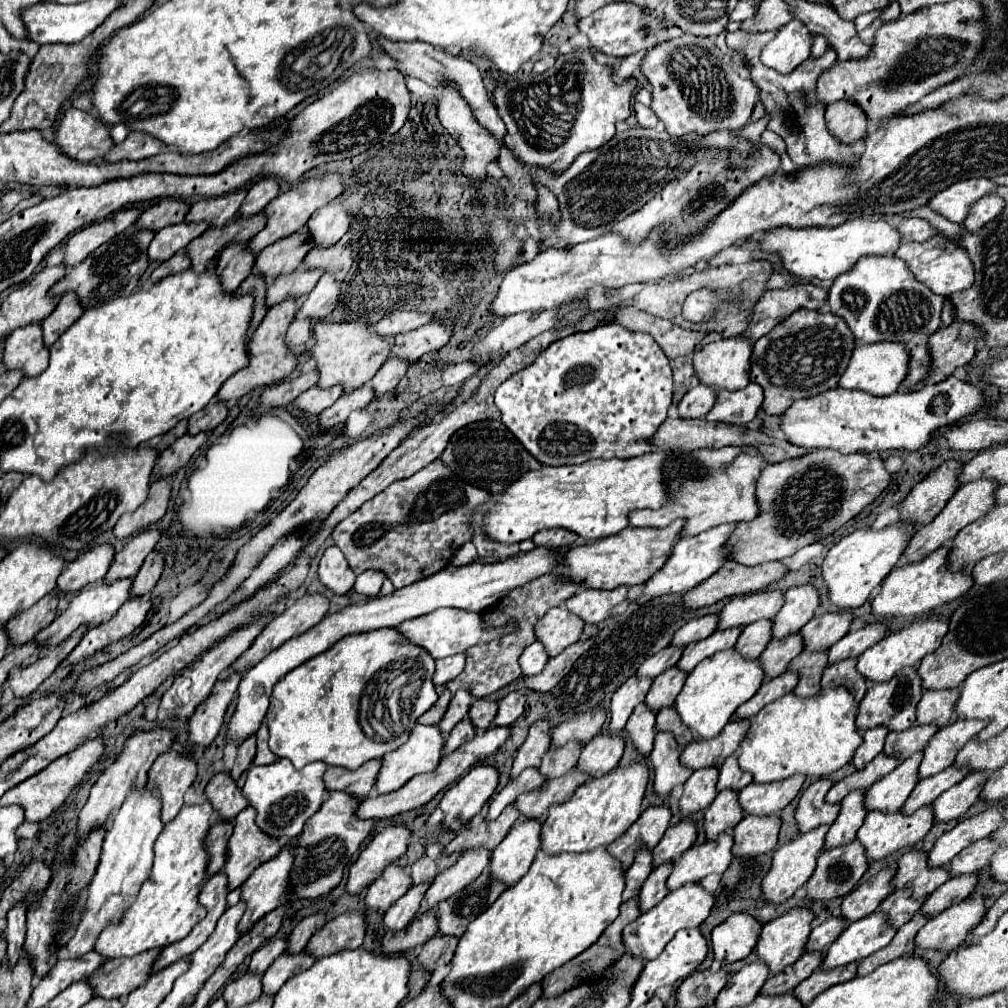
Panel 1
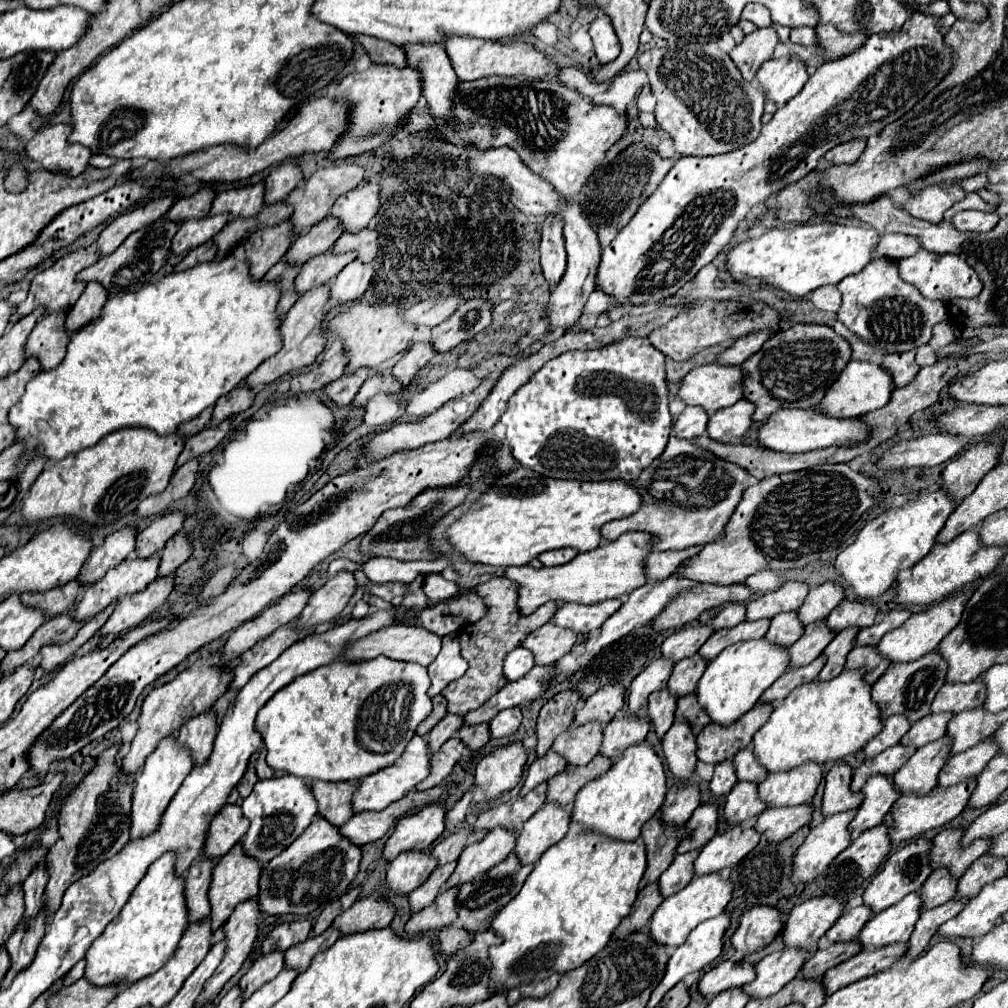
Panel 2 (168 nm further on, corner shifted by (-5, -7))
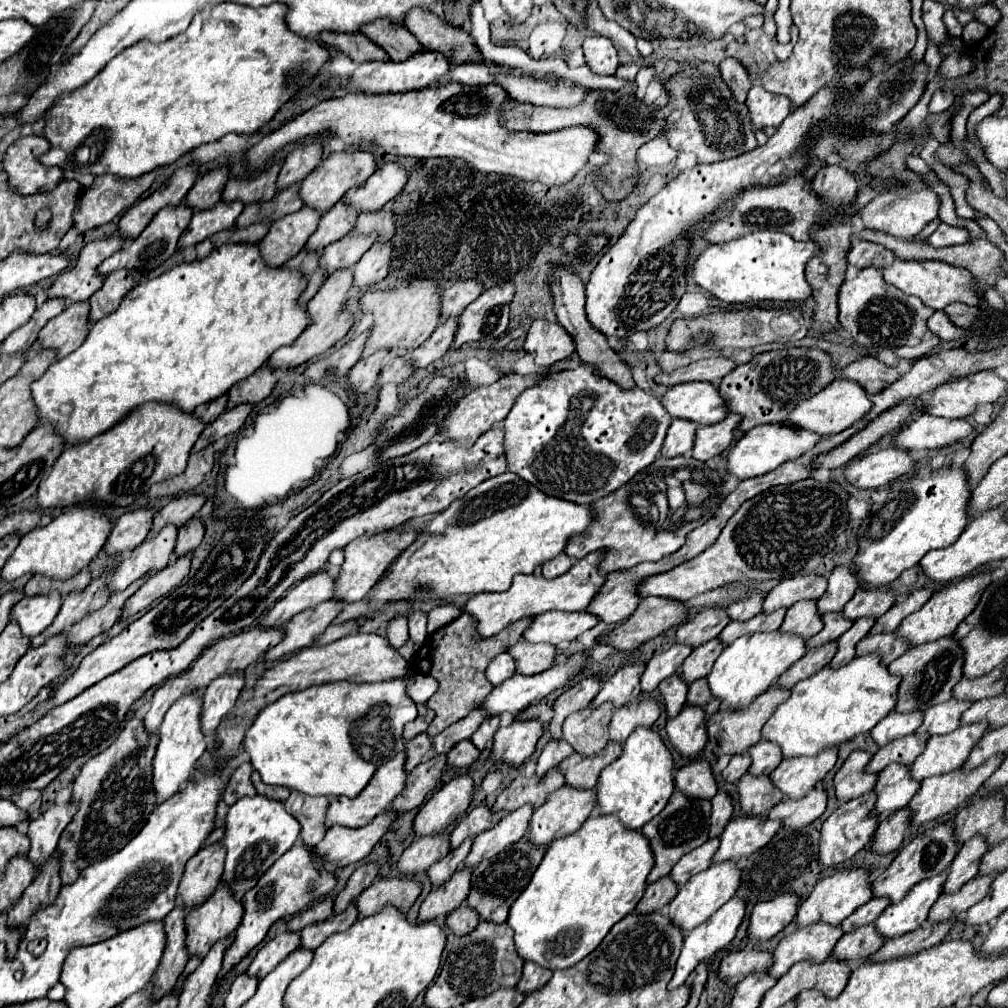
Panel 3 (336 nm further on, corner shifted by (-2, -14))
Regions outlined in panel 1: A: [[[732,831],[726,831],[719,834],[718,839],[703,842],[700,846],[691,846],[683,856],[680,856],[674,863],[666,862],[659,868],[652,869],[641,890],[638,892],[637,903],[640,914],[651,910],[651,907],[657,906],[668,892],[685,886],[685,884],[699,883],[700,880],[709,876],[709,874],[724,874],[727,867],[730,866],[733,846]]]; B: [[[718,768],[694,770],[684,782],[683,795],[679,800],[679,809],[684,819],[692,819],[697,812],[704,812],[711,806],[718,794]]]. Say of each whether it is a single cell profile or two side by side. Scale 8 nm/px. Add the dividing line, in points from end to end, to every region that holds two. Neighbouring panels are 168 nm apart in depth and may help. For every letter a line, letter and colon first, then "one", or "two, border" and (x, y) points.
A: two, border (672, 863), (669, 875), (665, 881), (669, 891)
B: one

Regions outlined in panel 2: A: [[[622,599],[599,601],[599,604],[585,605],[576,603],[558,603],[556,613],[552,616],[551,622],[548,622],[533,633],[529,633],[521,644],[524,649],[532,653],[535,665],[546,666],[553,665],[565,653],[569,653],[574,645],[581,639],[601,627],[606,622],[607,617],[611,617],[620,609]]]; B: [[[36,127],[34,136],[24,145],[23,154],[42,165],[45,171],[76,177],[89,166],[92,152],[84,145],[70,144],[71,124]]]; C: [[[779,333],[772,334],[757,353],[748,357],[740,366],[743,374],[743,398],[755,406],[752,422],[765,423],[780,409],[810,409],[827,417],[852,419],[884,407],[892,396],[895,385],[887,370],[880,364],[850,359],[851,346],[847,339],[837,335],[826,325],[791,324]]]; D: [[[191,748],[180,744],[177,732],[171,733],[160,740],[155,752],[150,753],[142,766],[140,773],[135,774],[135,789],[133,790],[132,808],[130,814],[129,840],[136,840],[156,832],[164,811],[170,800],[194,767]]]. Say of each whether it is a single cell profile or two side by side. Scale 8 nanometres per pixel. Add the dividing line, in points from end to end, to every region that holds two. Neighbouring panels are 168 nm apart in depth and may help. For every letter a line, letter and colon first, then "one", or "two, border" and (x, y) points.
A: two, border (550, 622), (564, 628), (570, 628), (581, 637)
B: one
C: two, border (850, 359), (831, 384), (813, 408)
D: one

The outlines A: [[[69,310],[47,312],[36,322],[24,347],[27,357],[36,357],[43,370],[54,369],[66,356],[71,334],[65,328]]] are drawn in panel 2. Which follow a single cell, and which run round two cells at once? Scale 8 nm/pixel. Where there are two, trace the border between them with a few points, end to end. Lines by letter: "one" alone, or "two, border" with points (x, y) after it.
A: one

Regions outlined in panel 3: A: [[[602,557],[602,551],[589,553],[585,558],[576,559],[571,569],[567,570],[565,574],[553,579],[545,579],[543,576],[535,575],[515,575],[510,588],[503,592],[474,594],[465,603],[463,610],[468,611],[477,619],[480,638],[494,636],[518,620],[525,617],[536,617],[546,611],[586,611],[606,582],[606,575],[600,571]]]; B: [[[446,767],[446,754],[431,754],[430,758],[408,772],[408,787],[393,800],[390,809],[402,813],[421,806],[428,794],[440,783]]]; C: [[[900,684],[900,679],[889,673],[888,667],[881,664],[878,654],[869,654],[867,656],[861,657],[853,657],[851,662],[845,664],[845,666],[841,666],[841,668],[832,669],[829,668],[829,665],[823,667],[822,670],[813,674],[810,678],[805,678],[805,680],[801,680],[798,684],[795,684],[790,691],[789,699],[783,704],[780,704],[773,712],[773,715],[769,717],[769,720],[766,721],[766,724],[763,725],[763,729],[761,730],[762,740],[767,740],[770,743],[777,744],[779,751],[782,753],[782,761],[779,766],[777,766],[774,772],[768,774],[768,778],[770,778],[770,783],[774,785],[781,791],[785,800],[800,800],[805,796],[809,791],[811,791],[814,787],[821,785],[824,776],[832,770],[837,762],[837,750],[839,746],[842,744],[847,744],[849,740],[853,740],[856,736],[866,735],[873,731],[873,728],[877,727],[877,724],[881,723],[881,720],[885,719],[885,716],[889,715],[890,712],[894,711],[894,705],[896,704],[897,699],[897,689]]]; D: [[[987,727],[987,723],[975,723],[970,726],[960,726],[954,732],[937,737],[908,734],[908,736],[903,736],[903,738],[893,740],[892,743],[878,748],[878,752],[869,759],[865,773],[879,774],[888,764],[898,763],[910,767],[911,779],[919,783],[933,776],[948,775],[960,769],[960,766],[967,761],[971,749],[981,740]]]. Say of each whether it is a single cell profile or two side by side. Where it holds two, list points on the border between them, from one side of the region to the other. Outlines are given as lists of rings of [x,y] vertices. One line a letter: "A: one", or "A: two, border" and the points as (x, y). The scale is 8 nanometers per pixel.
A: one
B: one
C: two, border (836, 750), (829, 747), (816, 755), (801, 755), (795, 758), (782, 759)
D: two, border (928, 737), (924, 749), (915, 758), (910, 767)

